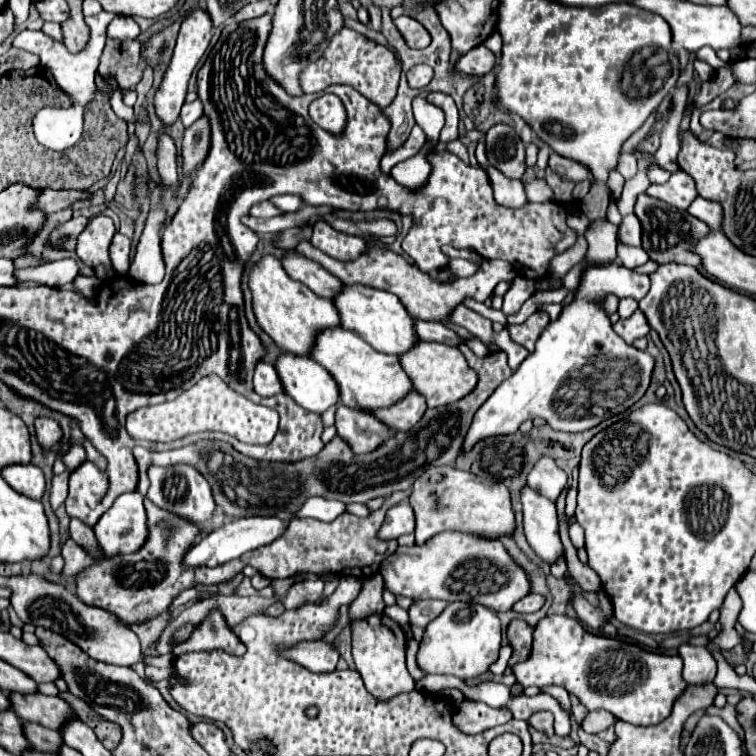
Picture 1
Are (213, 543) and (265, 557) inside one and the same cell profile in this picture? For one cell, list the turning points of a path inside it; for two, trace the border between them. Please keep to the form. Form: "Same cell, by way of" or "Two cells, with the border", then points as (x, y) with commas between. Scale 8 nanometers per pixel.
Two cells, with the border (199, 567), (221, 566), (226, 564), (226, 562), (230, 562), (230, 560), (241, 558), (252, 550), (272, 544), (272, 542), (281, 538), (282, 535)

